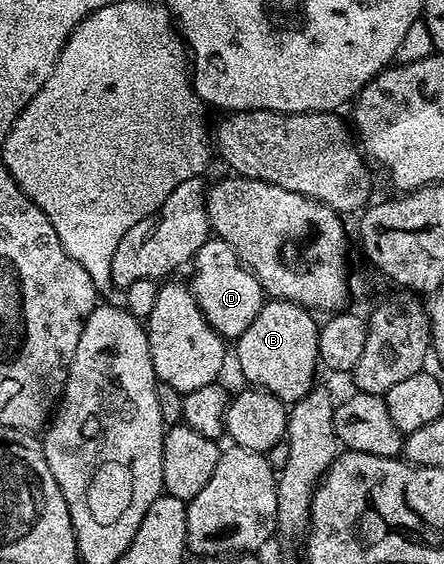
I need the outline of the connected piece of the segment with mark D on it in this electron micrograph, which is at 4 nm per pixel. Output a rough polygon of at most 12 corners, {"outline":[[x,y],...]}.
{"outline":[[220,239],[199,247],[187,284],[223,338],[243,335],[267,300]]}

